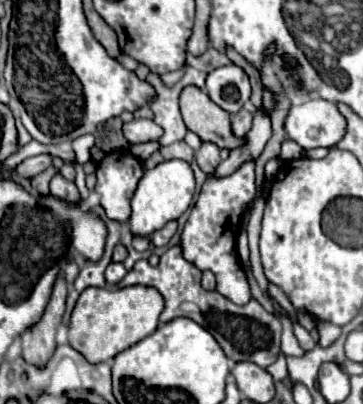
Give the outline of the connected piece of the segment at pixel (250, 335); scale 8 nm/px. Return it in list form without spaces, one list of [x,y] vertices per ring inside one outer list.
[[[174,246],[160,256],[158,266],[150,266],[148,260],[138,260],[118,286],[124,288],[130,284],[146,284],[156,288],[166,302],[166,308],[160,314],[160,322],[170,322],[178,316],[192,318],[218,340],[218,344],[222,346],[222,350],[230,360],[234,362],[248,360],[262,368],[270,366],[280,352],[280,332],[282,332],[280,320],[274,314],[266,312],[256,300],[250,300],[244,306],[236,306],[218,292],[206,292],[204,288],[200,288],[200,274],[202,272],[196,270],[196,266],[184,260],[184,256],[180,254],[180,246]]]

